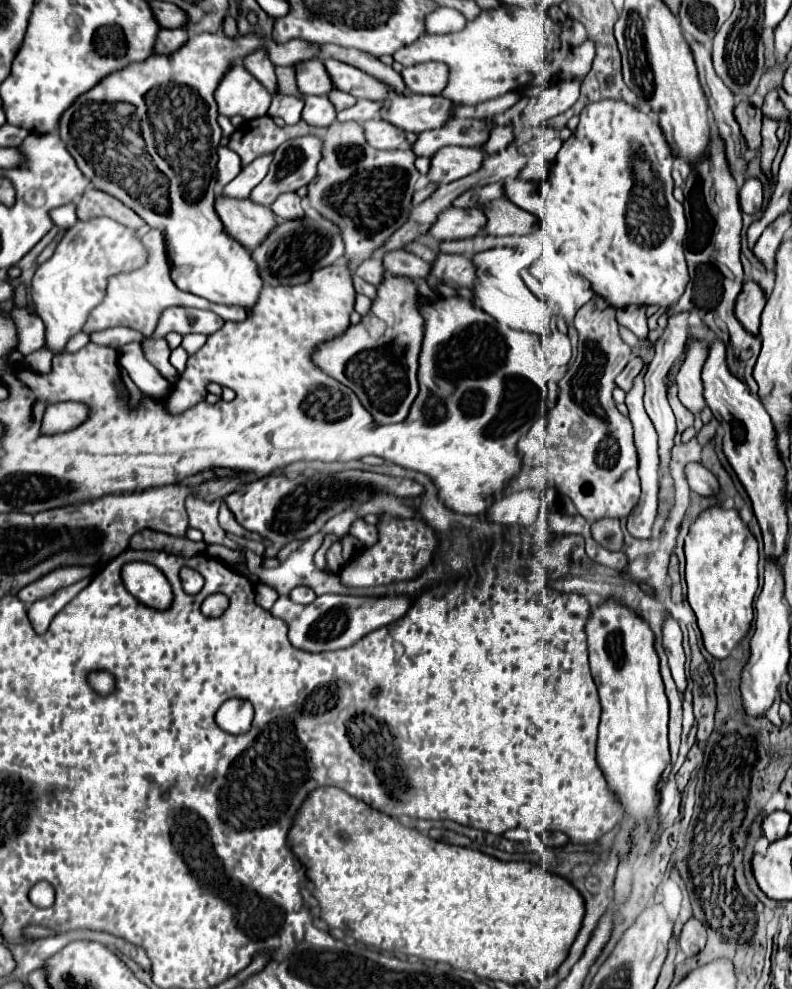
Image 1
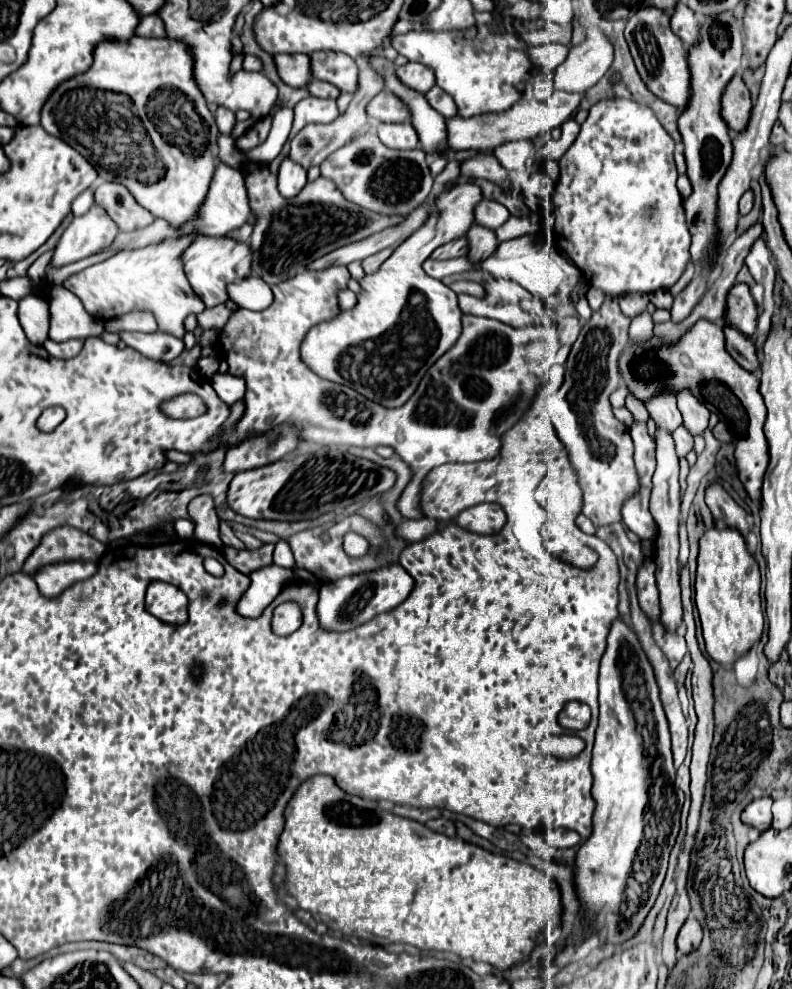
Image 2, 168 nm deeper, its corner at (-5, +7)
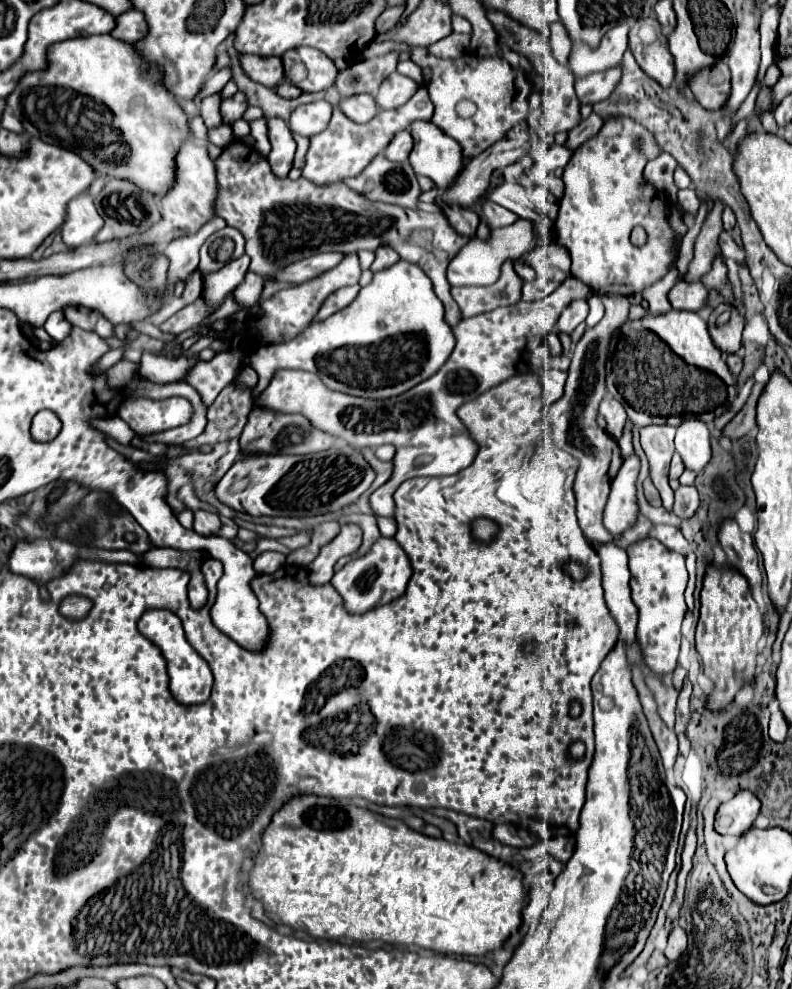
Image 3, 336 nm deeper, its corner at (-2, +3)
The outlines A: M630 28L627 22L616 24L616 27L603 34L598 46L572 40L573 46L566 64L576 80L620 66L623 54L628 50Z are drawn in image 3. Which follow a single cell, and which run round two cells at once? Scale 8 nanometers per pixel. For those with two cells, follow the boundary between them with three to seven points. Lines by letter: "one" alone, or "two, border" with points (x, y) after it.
A: one

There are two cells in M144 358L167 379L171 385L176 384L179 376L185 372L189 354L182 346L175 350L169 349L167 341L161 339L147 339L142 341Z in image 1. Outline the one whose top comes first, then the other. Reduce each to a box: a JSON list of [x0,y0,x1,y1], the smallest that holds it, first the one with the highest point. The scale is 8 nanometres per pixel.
[[142,338,180,385],[169,346,189,375]]

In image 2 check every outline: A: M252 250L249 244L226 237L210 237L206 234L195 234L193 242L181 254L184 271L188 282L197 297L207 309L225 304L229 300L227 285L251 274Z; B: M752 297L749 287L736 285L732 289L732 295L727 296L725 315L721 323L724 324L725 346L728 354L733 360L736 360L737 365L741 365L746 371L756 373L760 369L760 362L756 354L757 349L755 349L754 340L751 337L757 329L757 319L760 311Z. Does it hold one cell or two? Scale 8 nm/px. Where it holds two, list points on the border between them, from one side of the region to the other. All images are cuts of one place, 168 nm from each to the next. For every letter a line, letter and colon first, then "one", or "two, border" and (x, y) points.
A: one
B: two, border (724, 325), (731, 325), (750, 338)

